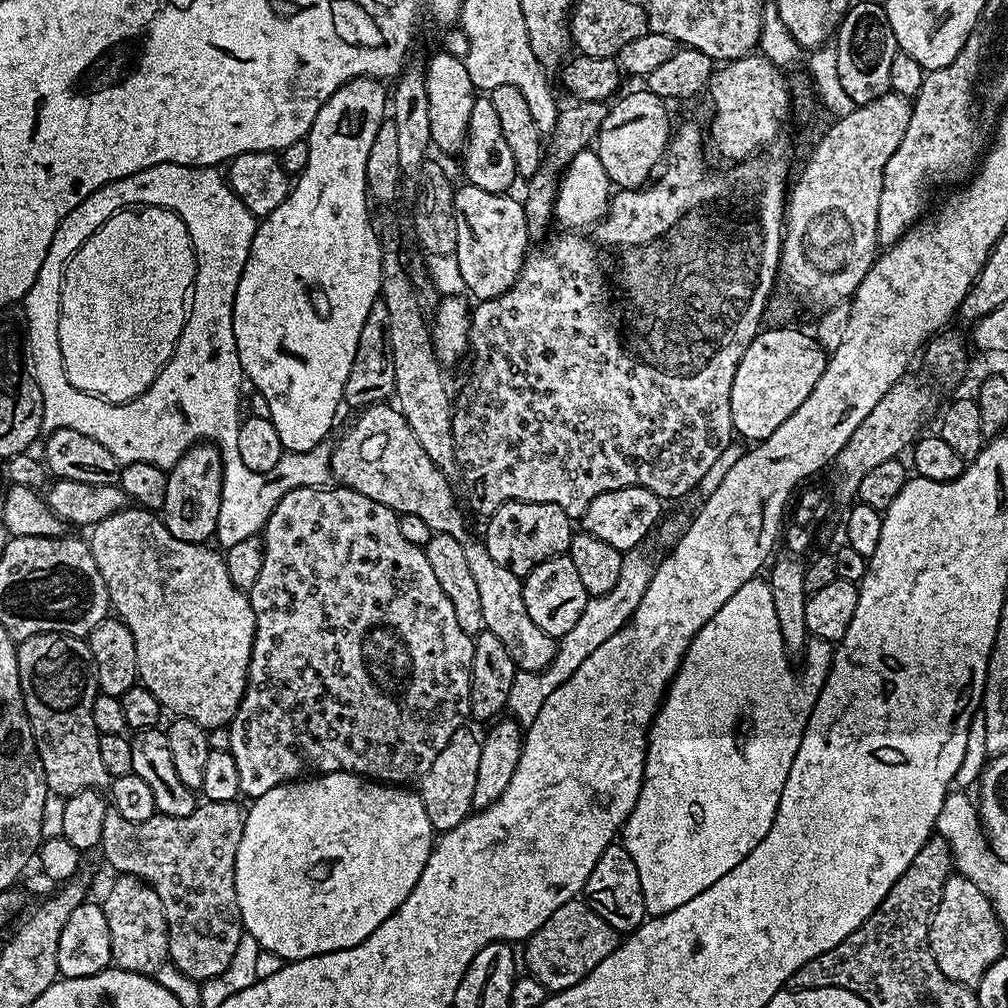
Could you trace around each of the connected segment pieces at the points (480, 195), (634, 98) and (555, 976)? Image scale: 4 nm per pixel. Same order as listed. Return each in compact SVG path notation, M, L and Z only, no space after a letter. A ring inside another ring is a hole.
M467 182L461 183L452 193L452 205L458 222L458 246L456 247L456 261L458 270L462 270L462 282L469 293L476 295L477 301L489 300L510 290L520 278L520 271L524 269L524 261L530 251L530 237L528 235L528 219L524 213L523 203L516 200L512 194L482 190L478 186Z
M641 90L623 96L609 107L606 122L602 122L600 135L594 141L594 150L602 166L606 166L606 174L612 179L613 185L621 189L642 188L649 183L650 177L665 159L674 135L674 124L668 121L665 101L652 92Z
M579 899L563 904L550 918L529 936L523 945L522 960L528 963L527 975L538 978L549 993L564 992L570 986L582 982L605 960L618 943L618 933L606 921Z

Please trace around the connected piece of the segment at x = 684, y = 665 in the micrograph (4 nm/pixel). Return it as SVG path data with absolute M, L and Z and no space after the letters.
M757 578L746 582L702 630L690 642L690 646L684 655L684 661L680 663L680 669L676 671L676 677L668 685L668 694L664 697L664 703L656 711L656 717L652 719L652 726L648 730L648 753L644 763L644 781L642 790L638 794L638 802L634 802L634 810L628 815L622 829L622 843L624 849L634 858L634 866L638 866L638 882L642 882L642 898L644 899L644 910L649 917L661 916L670 910L678 910L690 898L698 898L702 890L714 886L722 874L730 874L738 862L766 838L770 826L774 822L774 814L778 810L778 802L782 798L782 786L786 786L786 778L790 774L790 766L794 766L794 754L798 754L798 746L804 737L804 731L808 725L808 719L812 708L816 704L818 694L822 686L828 681L828 672L832 669L833 645L827 640L809 639L806 651L803 653L804 669L800 677L796 677L794 669L788 665L789 653L784 647L784 639L780 633L780 626L776 611L774 610L774 594L772 585L767 579Z

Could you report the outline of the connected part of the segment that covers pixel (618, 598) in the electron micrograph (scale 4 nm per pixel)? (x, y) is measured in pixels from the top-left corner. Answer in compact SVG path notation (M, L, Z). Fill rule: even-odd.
M639 547L630 548L623 553L620 576L614 588L604 595L589 597L586 608L582 610L582 615L575 622L573 629L559 641L556 656L549 668L543 672L517 671L514 686L510 686L510 698L514 700L508 700L507 711L521 725L530 725L530 718L538 718L542 702L546 702L546 698L550 698L550 694L554 694L554 690L558 690L558 686L562 686L562 682L566 682L571 674L578 670L578 666L582 666L582 662L590 654L594 654L603 642L612 638L622 626L628 624L629 618L633 616L634 610L638 608L643 595L646 594L656 565L644 551L643 547Z

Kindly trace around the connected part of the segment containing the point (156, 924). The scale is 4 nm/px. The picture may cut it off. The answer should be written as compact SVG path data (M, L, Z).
M120 874L115 879L102 899L106 926L110 926L112 964L127 972L155 977L156 971L169 963L168 915L162 906L162 898L158 898L156 890L137 876Z

